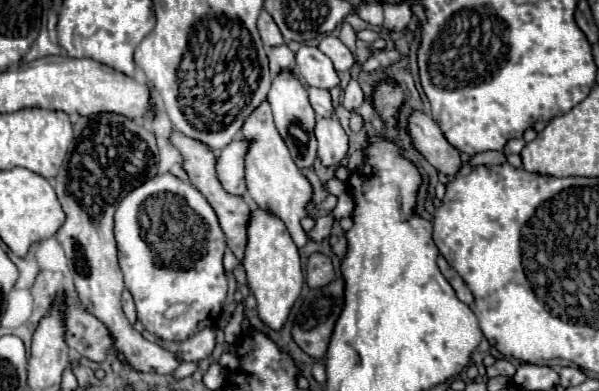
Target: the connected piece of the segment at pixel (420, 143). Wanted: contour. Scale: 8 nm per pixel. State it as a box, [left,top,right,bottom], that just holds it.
[408,112,462,178]

